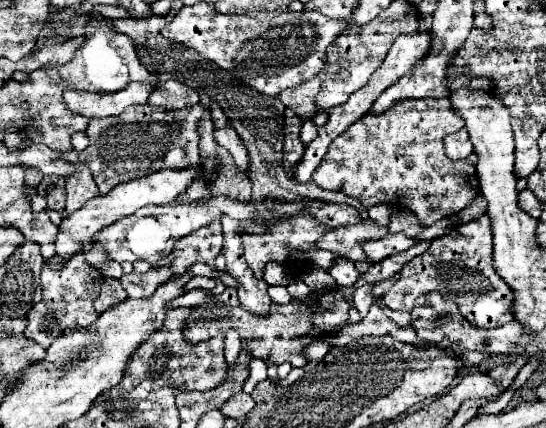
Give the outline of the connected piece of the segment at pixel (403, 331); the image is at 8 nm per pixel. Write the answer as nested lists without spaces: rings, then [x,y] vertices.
[[[377,299],[374,300],[368,315],[361,322],[347,324],[335,334],[325,336],[324,340],[330,347],[344,347],[350,342],[350,338],[356,339],[367,335],[382,336],[387,334],[400,342],[424,345],[416,339],[414,329],[410,329],[410,326],[403,327],[389,319],[384,310],[378,306]]]

